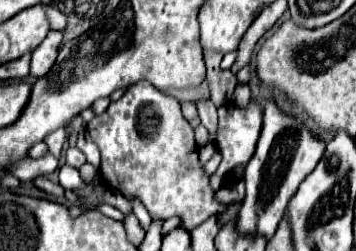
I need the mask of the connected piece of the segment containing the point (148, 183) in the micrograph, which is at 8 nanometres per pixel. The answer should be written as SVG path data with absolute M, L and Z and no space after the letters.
M140 81L132 85L126 95L88 123L88 135L100 147L100 177L110 187L122 193L126 199L138 199L153 219L167 220L174 215L180 217L180 226L187 231L199 225L199 220L206 220L212 213L221 214L225 206L216 201L216 191L210 187L210 179L204 173L204 167L198 159L198 147L194 141L194 129L184 119L180 103L174 97L160 93L152 83Z

